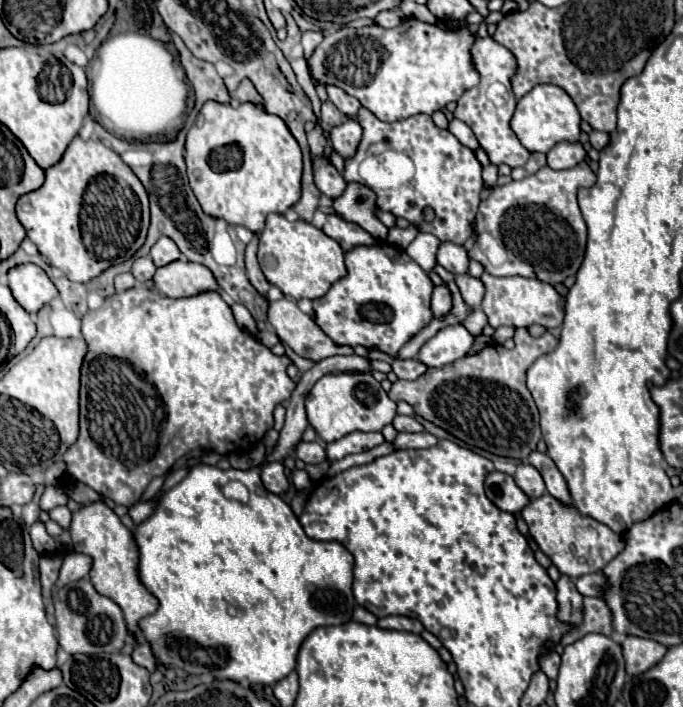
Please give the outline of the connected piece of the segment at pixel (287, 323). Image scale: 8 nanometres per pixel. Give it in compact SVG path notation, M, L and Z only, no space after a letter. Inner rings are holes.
M285 296L277 302L269 302L267 322L275 328L281 342L291 346L303 358L319 362L335 354L353 354L351 346L337 346L311 316L299 310L295 300Z

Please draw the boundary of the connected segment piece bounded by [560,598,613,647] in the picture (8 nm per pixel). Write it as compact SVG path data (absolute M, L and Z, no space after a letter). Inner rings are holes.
M583 598L583 604L585 604L583 624L561 638L560 643L564 647L576 642L588 633L605 634L605 636L613 634L611 610L605 604L605 600L603 598Z

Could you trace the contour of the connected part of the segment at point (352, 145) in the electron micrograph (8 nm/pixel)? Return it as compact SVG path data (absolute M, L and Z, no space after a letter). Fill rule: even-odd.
M347 118L343 124L335 126L329 130L329 140L333 144L333 148L343 156L353 156L357 150L357 144L361 140L361 126L357 120Z

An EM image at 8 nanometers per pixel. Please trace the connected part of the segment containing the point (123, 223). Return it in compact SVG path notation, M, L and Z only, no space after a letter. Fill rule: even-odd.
M75 136L63 158L45 170L43 186L17 200L17 218L31 242L53 266L73 282L89 282L101 274L103 268L125 262L143 246L149 228L149 200L143 184L115 150L107 148L101 140L83 140L81 136Z

